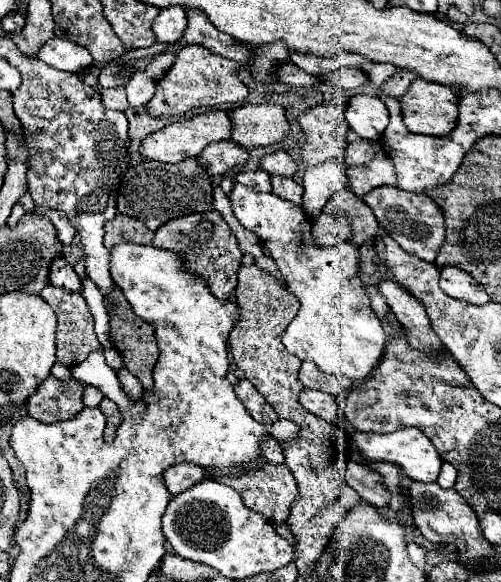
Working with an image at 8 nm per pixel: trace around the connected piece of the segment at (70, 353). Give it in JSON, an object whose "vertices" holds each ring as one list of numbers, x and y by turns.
{"vertices":[[48,284,40,292,40,296,52,306,52,310,56,312,56,318,58,318,58,326,56,326,56,360,58,362,72,368,72,366,80,364,82,360,86,360,86,356,90,352,102,348,96,334,94,334,94,318,90,314,90,308,88,308,82,292,72,294,68,290,64,290,64,288,56,288,56,286]]}

